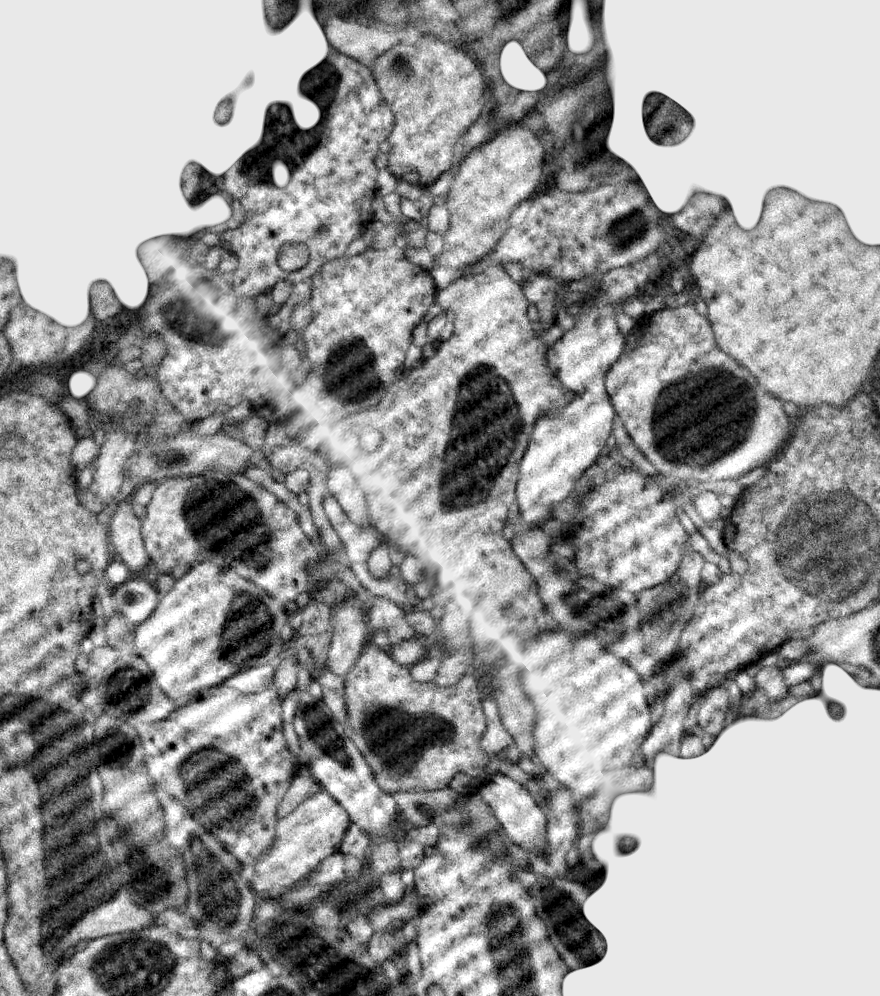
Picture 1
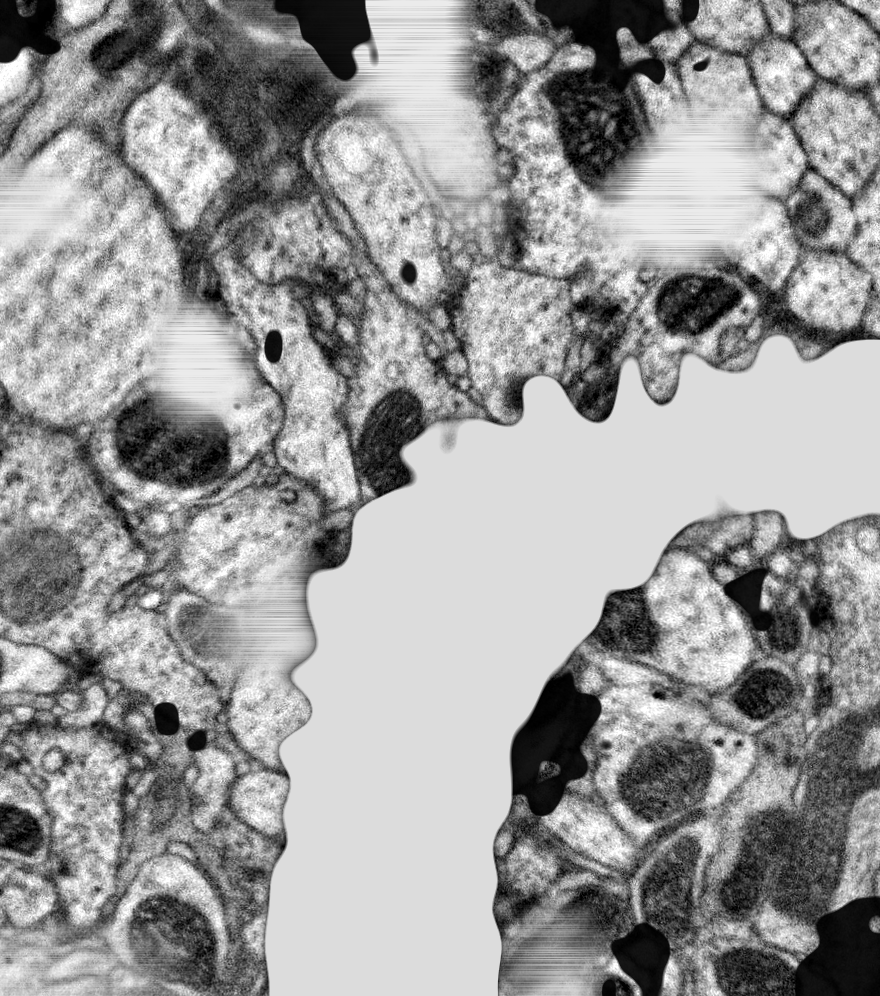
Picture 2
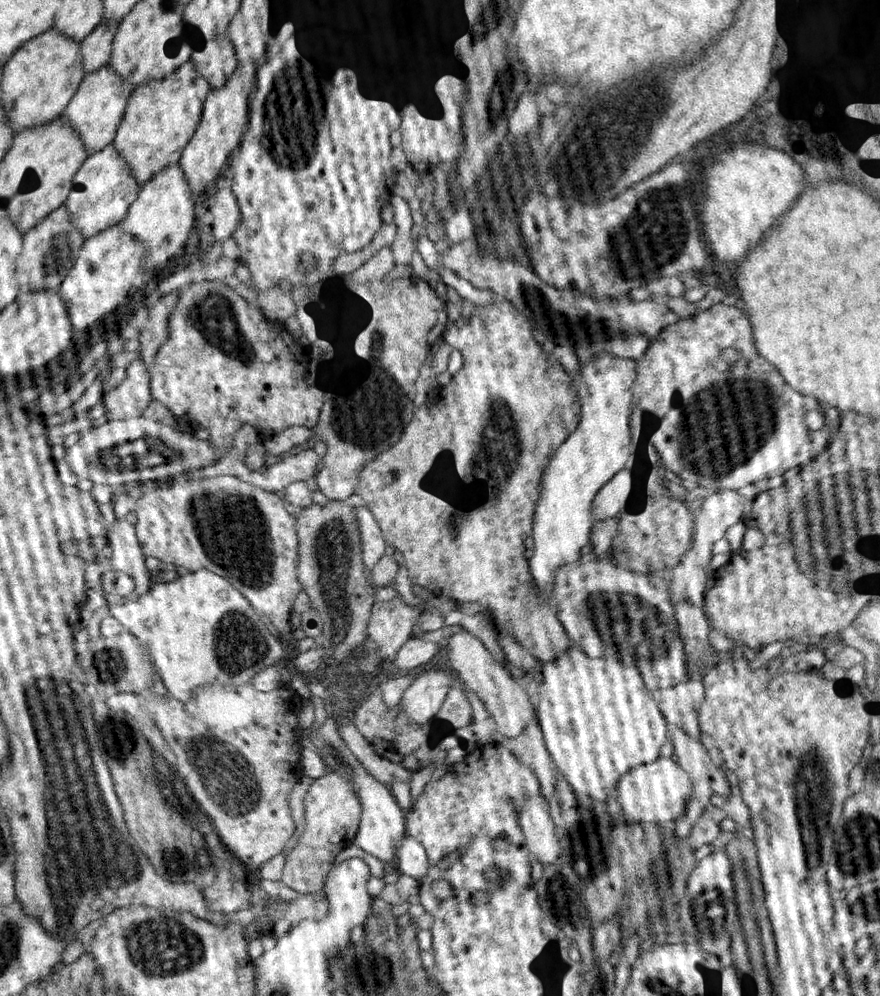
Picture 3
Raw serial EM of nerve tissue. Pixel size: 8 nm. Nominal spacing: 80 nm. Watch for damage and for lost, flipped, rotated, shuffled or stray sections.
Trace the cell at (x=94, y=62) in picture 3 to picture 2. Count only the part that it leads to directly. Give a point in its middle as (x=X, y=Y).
(x=779, y=13)

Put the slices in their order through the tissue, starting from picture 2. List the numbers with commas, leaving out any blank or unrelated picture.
2, 1, 3

